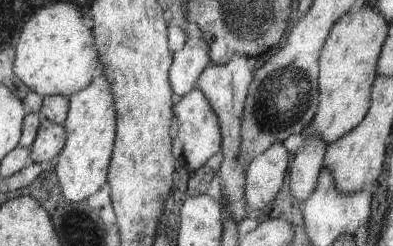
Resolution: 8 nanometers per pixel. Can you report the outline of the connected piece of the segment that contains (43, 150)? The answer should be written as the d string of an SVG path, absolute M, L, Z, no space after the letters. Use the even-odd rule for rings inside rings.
M42 118L38 138L32 146L32 162L40 164L44 160L60 158L60 152L64 150L68 142L68 130L62 124L54 124L48 118Z

